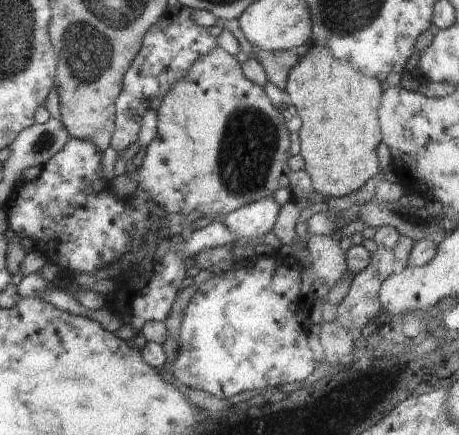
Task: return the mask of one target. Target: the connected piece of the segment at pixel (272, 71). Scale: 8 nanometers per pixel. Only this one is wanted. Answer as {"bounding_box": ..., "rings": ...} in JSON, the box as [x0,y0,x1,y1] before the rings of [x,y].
{"bounding_box":[252,47,300,91],"rings":[[[255,47],[252,50],[263,66],[268,81],[281,91],[285,90],[290,69],[300,60],[297,53],[292,50],[269,51]]]}

